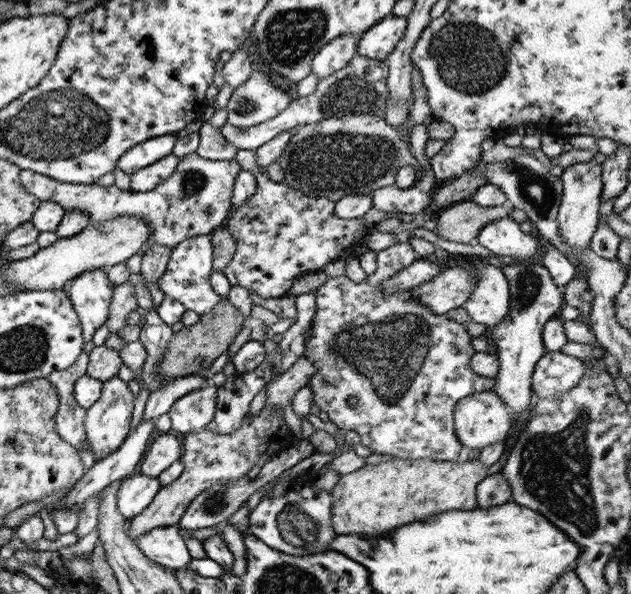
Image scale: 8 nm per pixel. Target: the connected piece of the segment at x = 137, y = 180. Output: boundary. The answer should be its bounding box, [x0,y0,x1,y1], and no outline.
[131,154,180,192]

